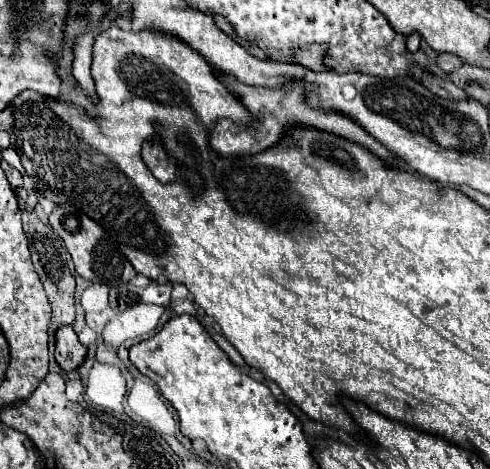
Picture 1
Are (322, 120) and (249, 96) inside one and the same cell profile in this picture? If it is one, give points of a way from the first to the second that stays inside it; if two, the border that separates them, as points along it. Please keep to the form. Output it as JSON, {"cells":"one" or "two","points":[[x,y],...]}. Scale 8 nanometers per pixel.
{"cells":"one","points":[[284,111]]}

